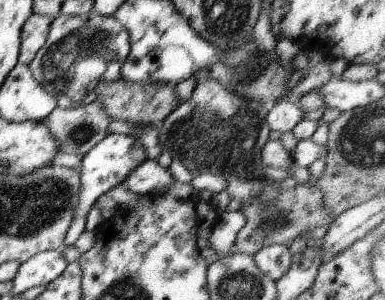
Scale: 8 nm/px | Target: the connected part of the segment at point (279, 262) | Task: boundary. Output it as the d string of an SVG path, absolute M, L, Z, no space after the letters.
M267 245L253 253L253 263L259 272L264 273L273 282L277 281L289 269L291 255L285 245Z

